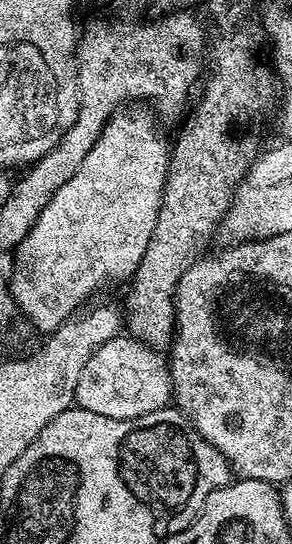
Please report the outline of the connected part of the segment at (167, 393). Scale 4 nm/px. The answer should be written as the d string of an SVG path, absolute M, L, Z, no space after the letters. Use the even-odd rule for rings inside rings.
M125 333L100 343L77 378L76 406L99 413L99 417L116 419L143 417L170 406L173 393L170 368L166 360L164 363L153 355L156 354L145 344Z

